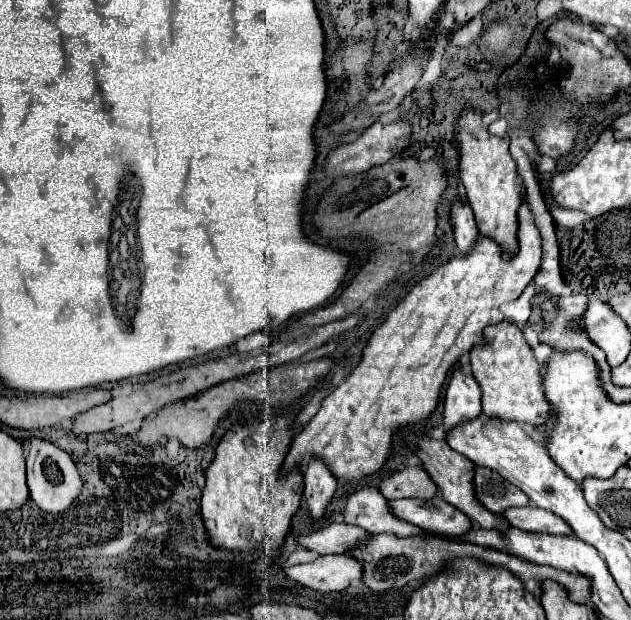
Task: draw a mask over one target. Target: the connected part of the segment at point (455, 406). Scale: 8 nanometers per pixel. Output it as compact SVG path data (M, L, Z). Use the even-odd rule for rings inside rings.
M456 369L444 399L444 433L450 433L460 423L480 417L480 413L480 387L476 379L470 373L462 373L460 369Z

